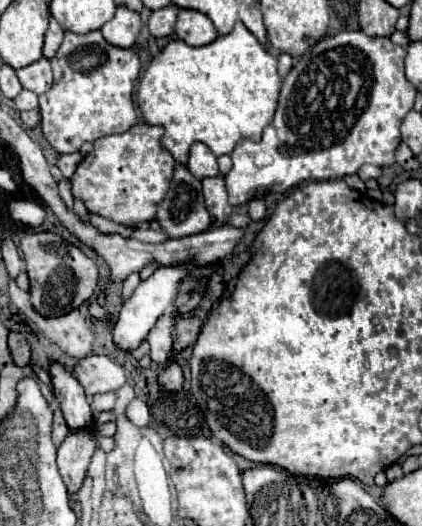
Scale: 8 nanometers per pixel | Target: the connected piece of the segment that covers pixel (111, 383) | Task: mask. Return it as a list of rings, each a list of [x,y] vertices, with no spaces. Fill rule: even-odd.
[[[87,355],[75,365],[75,377],[91,399],[97,393],[119,389],[125,379],[125,369],[113,363],[107,355]]]

